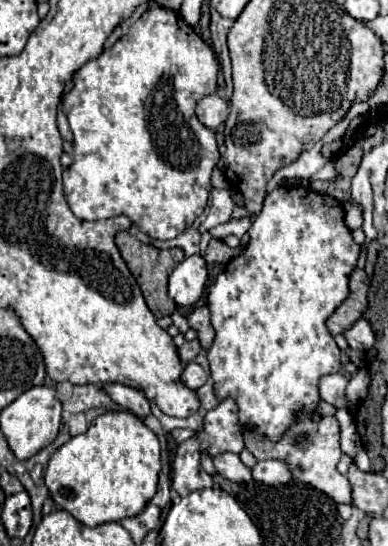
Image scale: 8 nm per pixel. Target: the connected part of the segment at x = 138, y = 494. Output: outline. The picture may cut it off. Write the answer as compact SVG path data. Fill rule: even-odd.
M107 412L93 420L85 434L73 436L49 460L45 486L51 498L85 526L99 526L137 516L157 492L159 440L131 412Z

